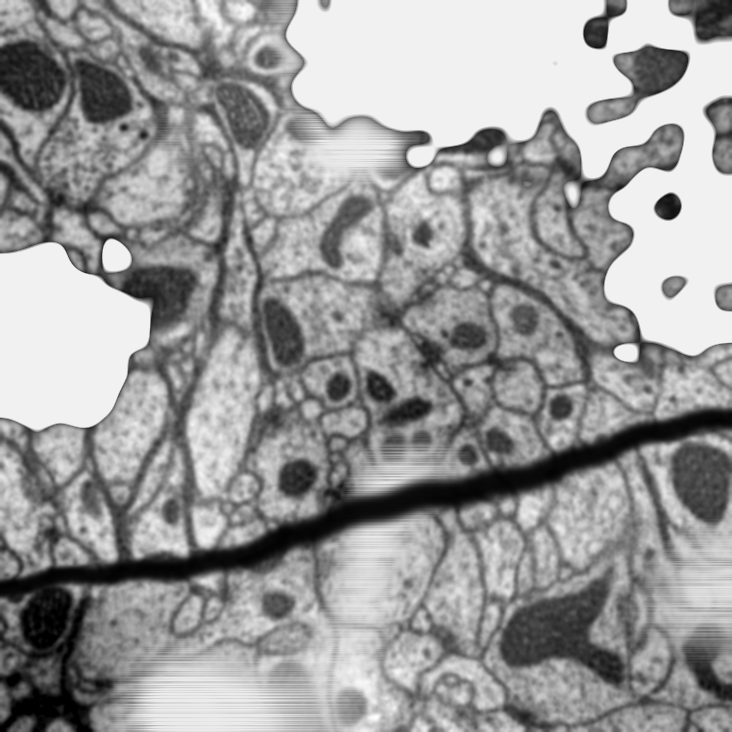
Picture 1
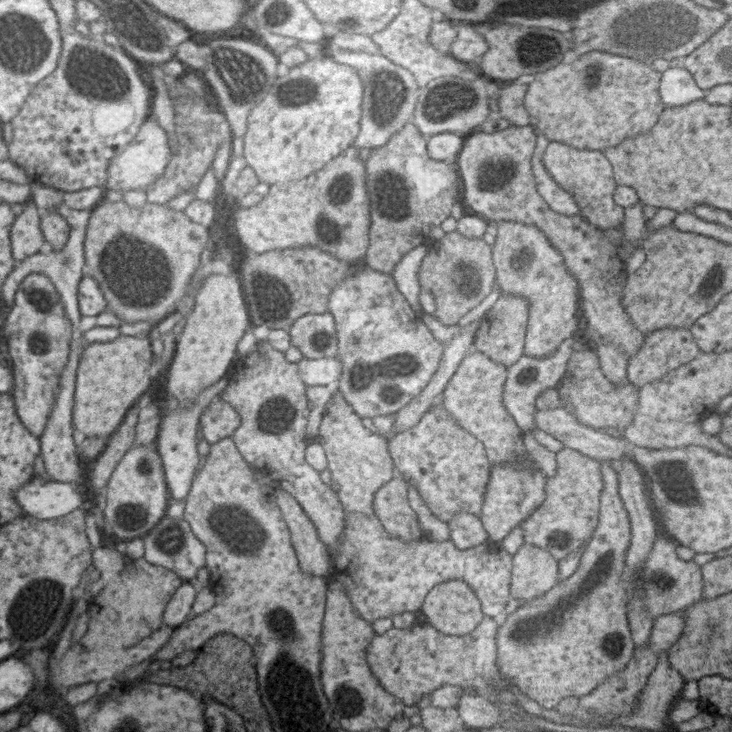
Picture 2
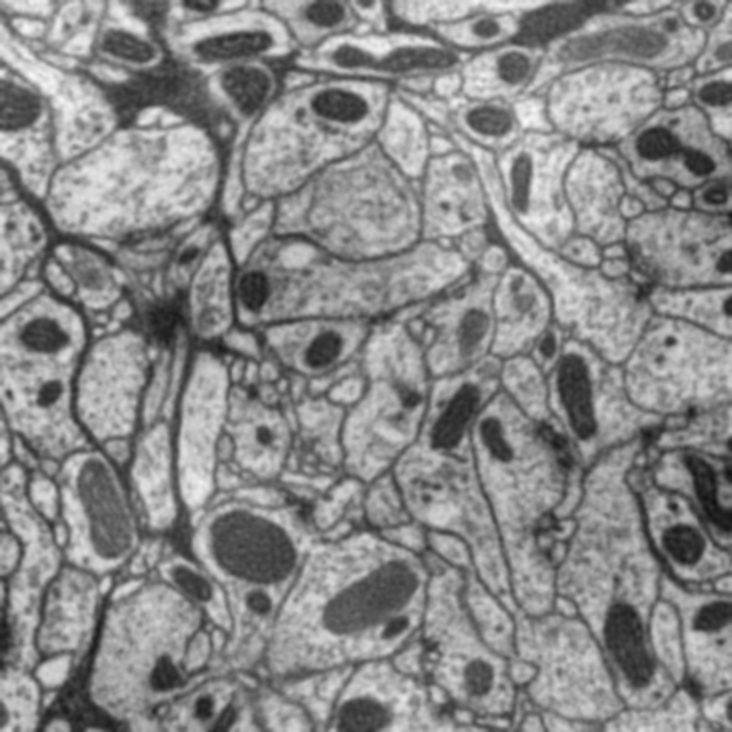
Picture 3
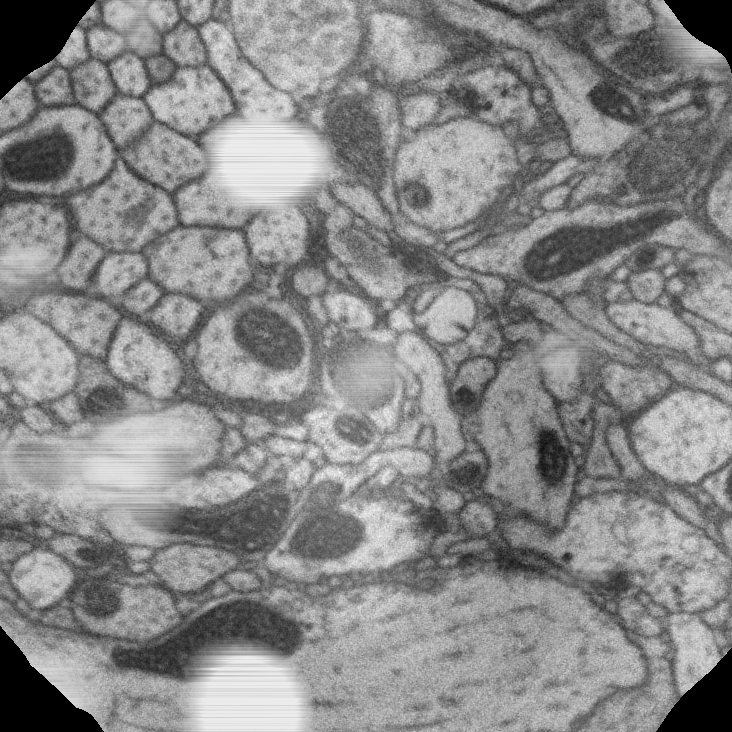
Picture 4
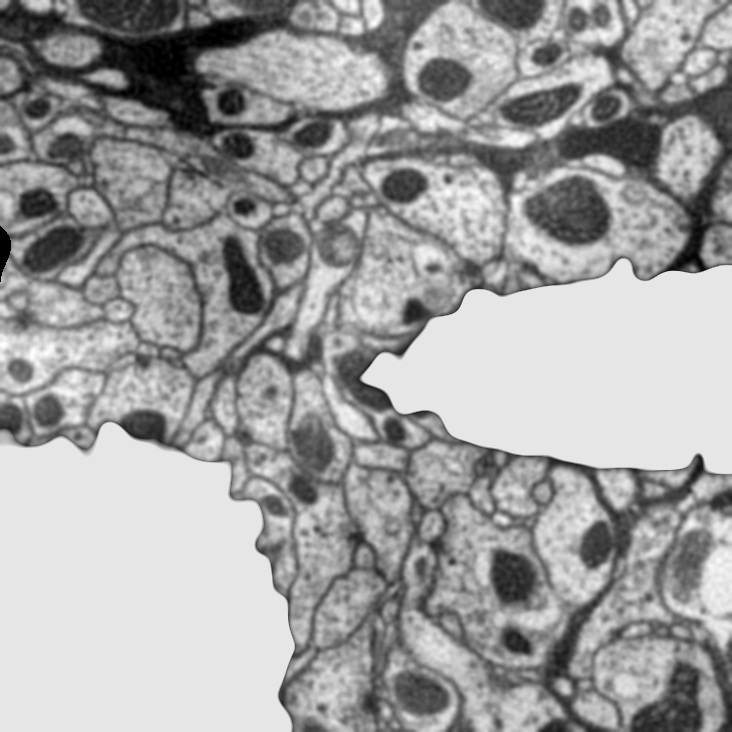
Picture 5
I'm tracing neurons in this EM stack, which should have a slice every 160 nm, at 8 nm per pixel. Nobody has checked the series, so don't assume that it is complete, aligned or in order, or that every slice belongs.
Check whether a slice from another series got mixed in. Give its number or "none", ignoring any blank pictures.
4

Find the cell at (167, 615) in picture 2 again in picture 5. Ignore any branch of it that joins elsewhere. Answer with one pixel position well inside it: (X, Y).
(592, 710)

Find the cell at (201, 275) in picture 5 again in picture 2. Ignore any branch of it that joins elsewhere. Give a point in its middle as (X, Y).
(560, 201)

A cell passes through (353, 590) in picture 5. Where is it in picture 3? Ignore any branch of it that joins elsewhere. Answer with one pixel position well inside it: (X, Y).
(452, 549)

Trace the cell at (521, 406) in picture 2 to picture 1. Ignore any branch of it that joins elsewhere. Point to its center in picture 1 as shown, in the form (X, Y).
(557, 426)

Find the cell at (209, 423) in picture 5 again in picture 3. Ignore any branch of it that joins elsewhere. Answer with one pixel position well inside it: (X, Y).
(590, 398)

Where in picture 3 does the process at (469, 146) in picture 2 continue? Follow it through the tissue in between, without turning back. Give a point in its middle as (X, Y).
(582, 251)

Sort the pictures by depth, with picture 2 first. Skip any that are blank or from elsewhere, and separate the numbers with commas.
2, 1, 3, 5

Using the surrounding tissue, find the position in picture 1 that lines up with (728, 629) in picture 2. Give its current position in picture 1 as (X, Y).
(725, 657)

